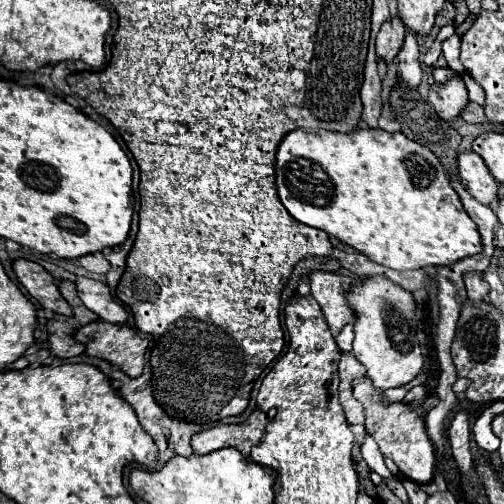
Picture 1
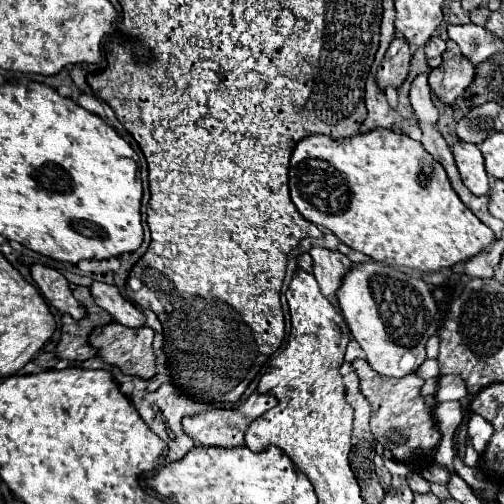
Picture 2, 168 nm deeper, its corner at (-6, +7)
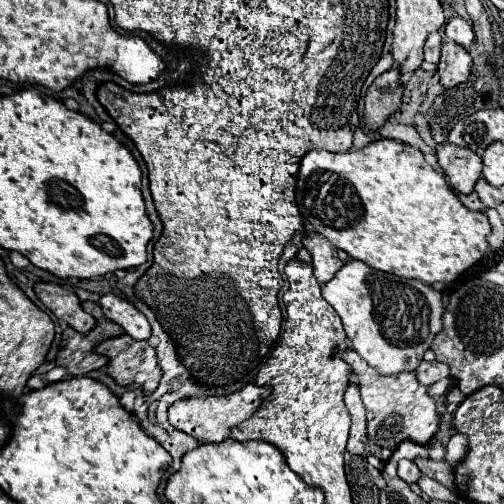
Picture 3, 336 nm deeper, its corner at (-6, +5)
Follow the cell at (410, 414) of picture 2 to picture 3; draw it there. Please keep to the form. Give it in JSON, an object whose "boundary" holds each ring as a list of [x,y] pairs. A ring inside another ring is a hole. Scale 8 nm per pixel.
{"boundary":[[[347,349],[341,359],[349,363],[353,373],[359,377],[359,391],[367,409],[367,435],[373,443],[377,443],[379,447],[395,449],[405,439],[423,445],[431,441],[439,427],[435,401],[429,395],[427,387],[417,381],[413,371],[405,371],[399,375],[379,375],[359,355],[355,355],[353,349]]]}

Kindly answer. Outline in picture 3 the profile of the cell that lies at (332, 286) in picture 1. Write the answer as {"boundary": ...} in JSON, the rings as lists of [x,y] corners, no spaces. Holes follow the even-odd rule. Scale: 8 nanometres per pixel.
{"boundary":[[[309,235],[303,239],[303,247],[313,257],[313,269],[315,269],[317,281],[321,285],[329,283],[339,271],[339,267],[343,265],[343,261],[337,257],[337,249],[333,247],[333,243],[329,243],[319,235]]]}

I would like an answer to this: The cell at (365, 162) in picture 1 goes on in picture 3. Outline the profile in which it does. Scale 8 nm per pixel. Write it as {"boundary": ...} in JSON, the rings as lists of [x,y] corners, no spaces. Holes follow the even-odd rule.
{"boundary":[[[391,139],[373,141],[359,151],[351,149],[347,153],[329,153],[325,149],[309,151],[301,159],[295,201],[305,221],[337,249],[343,249],[353,259],[377,271],[419,279],[427,285],[437,281],[453,283],[463,271],[481,261],[489,249],[487,235],[491,233],[491,225],[487,215],[463,207],[445,177],[425,161],[419,149]]]}

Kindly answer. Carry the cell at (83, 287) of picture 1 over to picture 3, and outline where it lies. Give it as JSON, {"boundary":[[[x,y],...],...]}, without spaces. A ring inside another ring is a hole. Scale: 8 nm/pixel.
{"boundary":[[[103,295],[101,297],[101,309],[107,319],[121,325],[127,335],[131,335],[137,341],[147,341],[151,337],[151,327],[145,315],[135,309],[129,301],[117,297],[117,295]]]}

